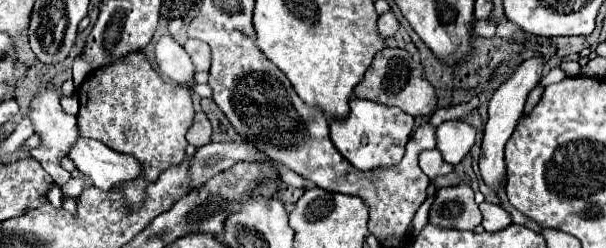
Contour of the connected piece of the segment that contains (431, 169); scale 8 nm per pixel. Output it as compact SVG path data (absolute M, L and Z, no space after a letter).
M423 150L419 154L419 166L431 180L437 178L437 176L445 176L453 170L453 166L443 160L439 150Z

